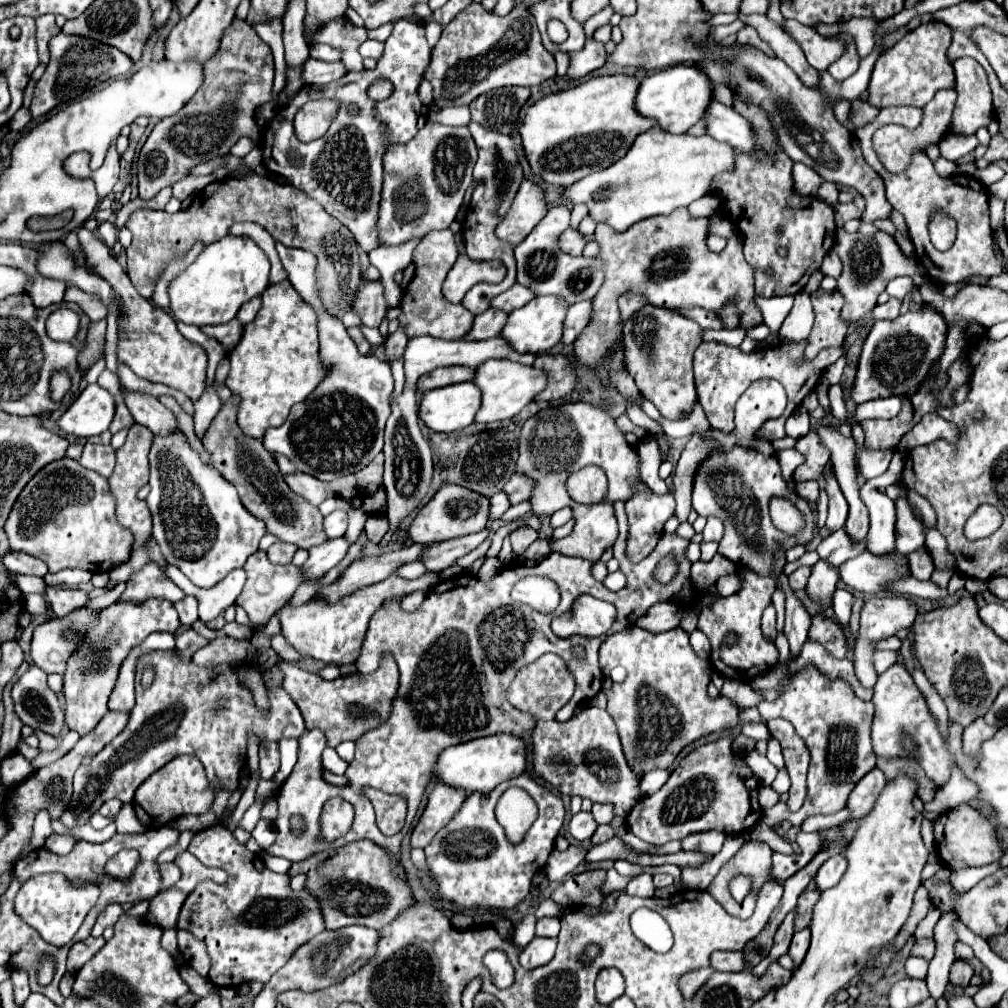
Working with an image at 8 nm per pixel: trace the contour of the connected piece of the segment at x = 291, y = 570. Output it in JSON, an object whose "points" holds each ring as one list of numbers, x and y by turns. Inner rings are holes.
{"points":[[256,551,246,561,244,571,246,571,246,585,244,585,244,591,238,595,236,603,244,607,244,611,250,617,250,623,254,627,264,625,294,595,296,587,302,583,302,579,300,579,302,569,300,567,296,567,296,565,274,565,268,561,266,551]]}

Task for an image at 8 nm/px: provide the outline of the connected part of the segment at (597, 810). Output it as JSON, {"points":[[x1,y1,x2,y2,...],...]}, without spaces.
{"points":[[596,803,594,807,592,807,592,815,594,815,594,819,596,819,596,823,598,825,602,825,602,823,608,823,614,815,612,815,612,805,610,803]]}

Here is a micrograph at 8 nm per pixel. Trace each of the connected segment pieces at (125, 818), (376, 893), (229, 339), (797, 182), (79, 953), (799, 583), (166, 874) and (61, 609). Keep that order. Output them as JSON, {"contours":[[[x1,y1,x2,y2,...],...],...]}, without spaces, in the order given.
{"contours":[[[128,803,122,805,122,809,118,811,114,823,116,823,116,827,118,827,118,833,140,833,140,831,146,831,144,825,136,819,134,807,128,805]],[[354,841,348,843,342,849,332,851,334,855,322,861,322,855,314,855,302,863,294,863,290,869,290,877,298,873,306,873,306,889,318,897,326,929,340,929,346,925,364,925,370,929,380,931,380,927,386,927,400,915,400,911,406,911,414,903,412,887,406,879,400,879,396,875,394,861,380,845,374,841]],[[232,319,230,323,224,323,224,325,206,327,206,333,210,337,214,337,216,341,220,341,224,351,230,353,236,347,236,343,240,341,240,337,242,337,242,325,236,319]],[[794,163,792,179,794,179,794,191,798,195,812,195,818,191,818,187,822,183,822,177,816,171,804,167,802,163]],[[88,937,88,939,84,939,84,941,74,943,74,945,70,947,70,953,68,953,68,971,70,971,70,973,78,971,88,959,92,959,92,955,94,955,96,951,102,949,104,943,106,943,104,937]],[[798,567,790,577,788,577,788,581,790,581,790,587,794,589,794,591,798,591,798,589,804,589,806,587,806,583,808,583,808,575,812,573,812,567]],[[170,861,170,863,162,863,162,865,160,865,160,873,162,873,164,889,172,887,172,885,180,879,180,869,176,867,176,863,174,863,174,861]],[[48,587,46,595,48,595,48,603,50,603,52,611,58,617,64,617,66,613,70,613,70,611,86,605,86,601,88,601,88,593,86,591,72,591,72,589]]]}

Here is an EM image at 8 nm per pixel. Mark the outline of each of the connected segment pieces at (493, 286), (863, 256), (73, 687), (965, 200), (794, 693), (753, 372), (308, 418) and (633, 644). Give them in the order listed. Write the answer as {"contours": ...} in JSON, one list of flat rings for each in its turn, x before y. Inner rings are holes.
{"contours":[[[468,123,468,129,476,141,478,147,478,161,474,167,474,179,482,179,484,183,480,183,474,189,472,195,472,203,468,207,466,219,462,223,462,239,464,239,464,247,470,259,476,261,500,261,506,267,506,277,500,283,476,283,464,297,462,305,474,313,480,315,490,307,498,307,504,311,514,311,518,307,524,307,526,303,530,303,536,293,528,291,528,287,516,283,516,259,514,259,514,247,510,243,504,243,502,239,496,239,494,229,498,227,500,219,504,219,504,215,510,211,512,201,516,197,516,191,522,183,522,167,518,163,518,153,516,153,516,145,514,139,496,131,488,131,484,127,480,127,478,123],[498,295,498,297,496,297]],[[838,229,834,251,844,263,844,271,838,277,838,291,846,297,842,317,850,323,860,321,876,307,876,299,886,289,888,281,896,277,918,277,918,285,924,285,928,281,918,261,914,257,906,257,896,239,882,231,874,233,872,237,864,237,859,233,846,233]],[[148,599,142,605,114,603,100,613,98,623,94,623,84,643,68,659,68,669,64,675,64,701,66,701,66,727,76,731,80,737,88,735,100,719,108,713,108,697,114,689,120,663,126,659,128,651,140,645,152,631,174,633,180,627,178,613,170,601]],[[899,106,884,107,880,109,878,117,868,123,866,127,860,127,854,131,854,135,860,141,862,155,866,163,884,179,886,185,886,197,890,205,900,211,908,223,910,239,916,249,916,257,922,263,926,275,932,281,940,283,956,283,962,281,970,275,980,275,980,277,994,277,1002,273,1002,265,996,259,992,251,992,231,990,231,990,221,988,221,988,191,986,189,972,189,972,187,984,187,978,179,968,177,968,175,954,175,954,177,940,177,932,165,932,161,926,157,926,153,918,153,912,159,912,165,900,173,888,173,884,165,880,165,874,149,872,149,872,135,878,127,888,125,888,123,898,123,908,129,916,129,922,123,922,109,916,107],[930,213,946,213,948,217,954,217,958,223,958,237,956,245,948,249,946,253,934,249,928,237,928,223,930,223]],[[790,653,782,665,772,667,764,675,758,675,750,681,756,689,774,689,778,691,776,701,762,701,758,705,760,715,768,721,772,717,782,717,792,723,796,733,808,743,810,751,810,769,808,769,808,799,793,813,787,803,779,801,770,809,763,810,762,821,775,825,782,819,788,819,794,827,800,827,812,815,834,815,844,809,852,787,862,779,864,773,872,771,876,765,876,753,872,751,870,725,874,707,870,701,862,701,854,695,844,679,828,679,820,669,806,665,800,671,790,673,788,665,796,661]],[[702,341,694,353,693,370,696,389,698,389,698,397,700,397,700,405,710,421,710,425,714,429,720,431,732,431,734,427,734,405,736,399,746,391,746,387,762,377,770,377,770,379,778,379,788,393,788,407,784,411,784,415,780,419,770,419,764,425,764,431,760,433,764,439,772,441,772,439,782,439,786,437,784,431,784,421,792,415,792,411,802,403,802,399,814,391,820,373,830,367,836,359,842,357,842,349,840,347,830,347,830,349,822,349,814,359,804,359,804,347,806,341,798,343,798,345,776,345,776,347,760,347,758,351,752,353,744,353,742,349,736,347,728,347,720,341]],[[276,243,276,251,294,289,318,313,320,355,324,361,334,363,334,369,304,403,292,407,282,427,270,427,266,431,262,443,268,451,286,455,298,471,320,481,334,481,364,469,382,451,384,425,390,415,388,397,394,389,390,363,374,355,360,355,342,321,324,311,316,287,316,257,310,251,292,249,282,243]],[[636,625,626,627,620,633,610,635,599,648,599,663,604,676,609,676,610,671,616,666,626,667,628,675,622,683,612,683,610,689,602,689,602,693,608,699,608,713,614,719,620,735,620,743,624,749,624,757,628,759,628,765,632,771,636,771,636,777,642,777,644,773,656,769,668,769,676,755,696,741,698,737,732,727,738,723,738,705,730,701,728,697,716,697,712,699,707,694,707,685,710,682,709,672,712,664,707,659,699,658,690,647,690,635,682,627,676,627,672,631,654,635,650,631,644,631]]]}

